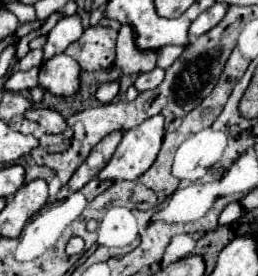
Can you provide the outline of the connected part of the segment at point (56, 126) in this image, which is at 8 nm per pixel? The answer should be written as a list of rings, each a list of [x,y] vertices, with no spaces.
[[[31,108],[25,112],[25,118],[37,122],[47,134],[59,134],[67,128],[63,116],[55,110],[49,110],[49,108]]]

